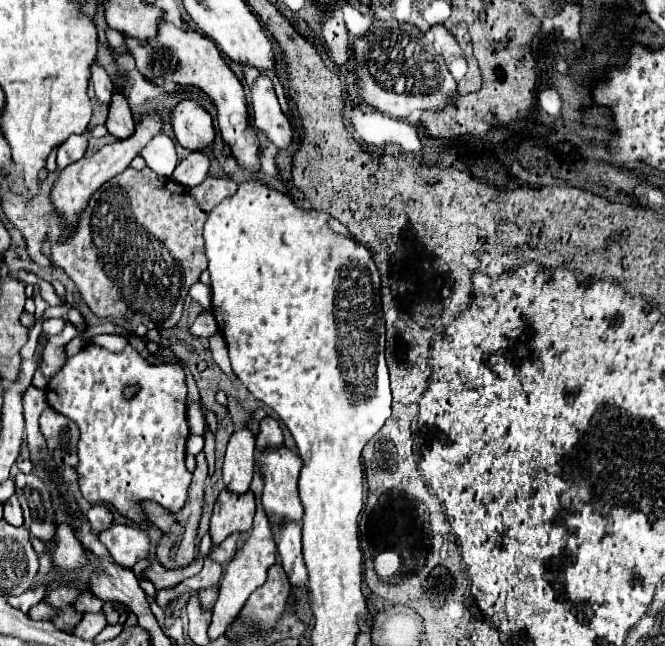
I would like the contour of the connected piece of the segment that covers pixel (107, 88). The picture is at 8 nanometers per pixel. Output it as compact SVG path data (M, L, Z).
M92 62L90 64L90 80L94 84L94 90L96 90L96 98L102 102L102 104L108 104L110 98L112 98L112 78L106 74L106 70L98 64L98 62Z

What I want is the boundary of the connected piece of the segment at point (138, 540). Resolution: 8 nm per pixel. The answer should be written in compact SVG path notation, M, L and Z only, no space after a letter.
M116 524L100 532L100 542L108 548L112 558L126 568L132 568L138 562L138 558L146 558L150 546L146 530L126 524Z

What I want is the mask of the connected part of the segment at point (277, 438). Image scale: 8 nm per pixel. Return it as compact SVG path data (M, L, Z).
M266 416L260 422L260 434L256 438L256 445L259 448L278 448L282 446L282 430L280 430L280 426L274 418Z

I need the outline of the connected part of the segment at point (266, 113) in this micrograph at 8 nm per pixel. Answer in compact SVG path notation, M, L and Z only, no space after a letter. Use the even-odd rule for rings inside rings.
M264 74L258 76L250 88L250 108L254 124L278 148L288 148L292 142L292 128L286 114L280 110L272 80Z

